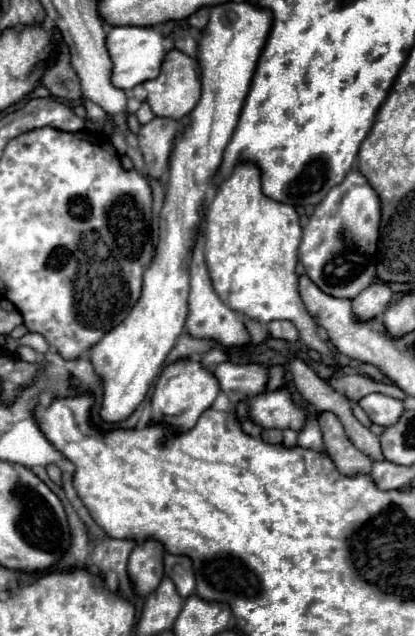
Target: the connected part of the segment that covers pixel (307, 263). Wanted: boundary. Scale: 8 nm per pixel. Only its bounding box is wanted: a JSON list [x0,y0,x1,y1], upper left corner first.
[299,168,381,298]

